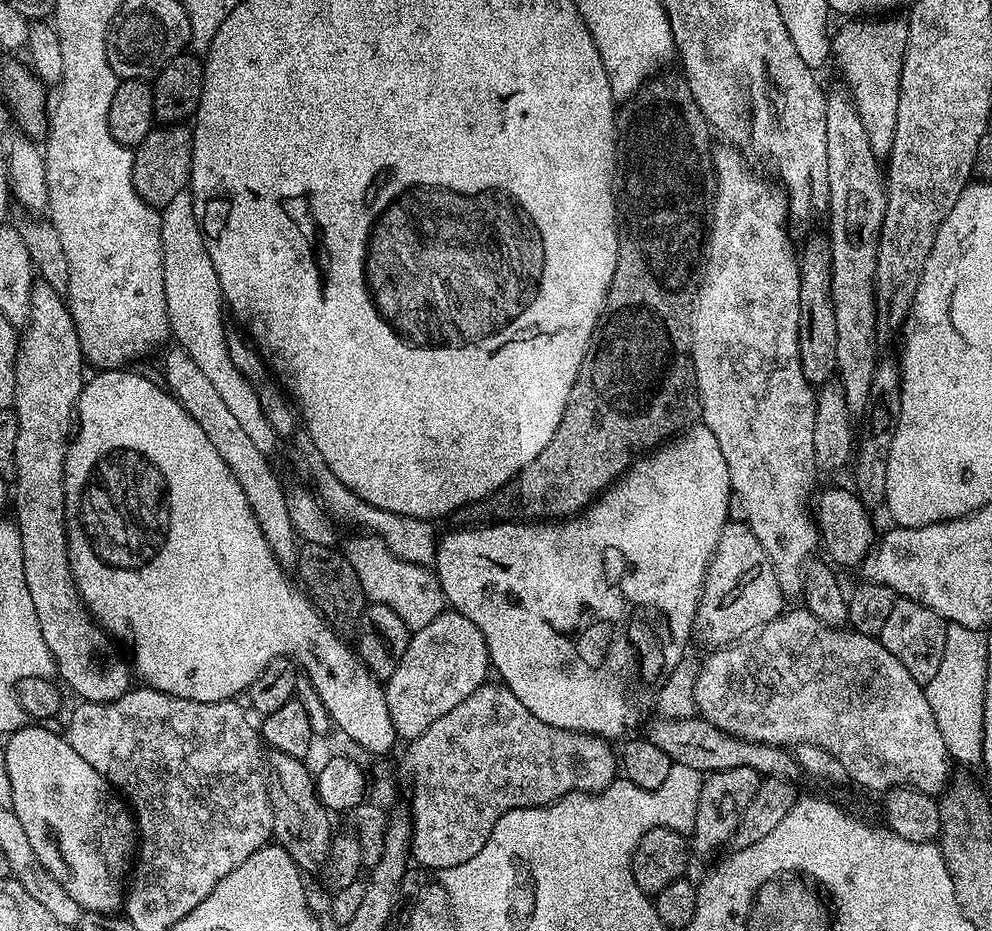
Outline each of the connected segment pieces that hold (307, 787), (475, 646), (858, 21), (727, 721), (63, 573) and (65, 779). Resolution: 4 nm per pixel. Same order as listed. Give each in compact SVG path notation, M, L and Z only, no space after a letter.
M272 750L267 753L266 768L268 773L266 779L268 781L268 797L272 807L272 835L275 843L284 848L288 857L305 873L319 873L328 860L328 851L332 845L334 829L332 829L331 818L333 819L333 817L316 793L316 776L314 772L311 772L304 763L305 761L301 757L291 756L285 752Z
M445 610L424 629L411 633L408 649L384 688L390 722L401 741L416 740L438 718L450 713L490 676L488 647L482 630L460 612Z
M852 18L837 30L831 37L831 59L836 60L836 68L844 79L847 95L856 107L858 118L862 118L862 126L866 130L866 138L870 138L870 150L878 158L889 155L894 146L894 134L898 122L898 98L900 97L900 75L904 65L904 55L908 45L908 26L903 19L880 20L884 18Z
M800 606L797 612L785 611L777 620L770 621L755 634L731 645L725 646L711 653L709 660L705 659L700 665L696 685L693 686L693 698L699 715L709 720L714 726L718 726L724 732L734 734L743 740L753 740L755 744L774 744L777 746L797 746L799 744L813 744L829 751L834 758L846 768L849 781L854 785L861 784L872 792L887 793L894 788L917 788L933 798L939 797L949 783L948 764L950 757L946 750L946 742L942 736L942 730L938 730L938 722L934 722L934 710L930 710L930 702L924 693L925 685L914 682L906 666L886 650L886 646L880 644L875 636L867 636L861 632L852 631L851 627L832 627L822 623L807 608Z
M41 278L37 279L32 285L28 318L16 345L14 411L18 418L18 442L14 523L20 534L26 590L30 590L30 602L34 602L34 614L38 614L38 630L42 630L42 638L46 638L46 646L56 663L59 679L64 679L80 695L81 701L105 704L107 700L117 700L129 692L130 664L125 657L124 661L116 653L117 645L110 639L109 633L92 619L84 601L80 599L80 593L76 591L76 583L72 581L72 571L68 566L68 535L64 529L64 453L70 440L70 429L74 424L80 392L86 383L84 368L86 369L86 357L80 348L80 339L65 297Z
M48 726L32 727L36 728L17 727L2 748L13 795L12 813L22 822L38 862L83 911L119 913L126 900L132 851L138 848L133 813L61 733L51 732Z

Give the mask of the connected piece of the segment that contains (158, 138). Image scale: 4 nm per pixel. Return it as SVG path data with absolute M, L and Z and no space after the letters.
M184 124L153 127L141 144L136 145L132 158L134 190L144 203L157 210L164 209L174 194L189 187L192 175L192 128Z

